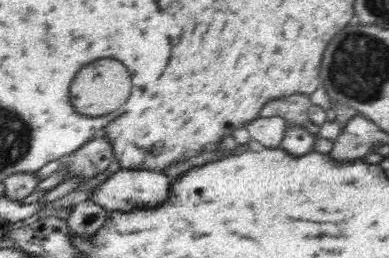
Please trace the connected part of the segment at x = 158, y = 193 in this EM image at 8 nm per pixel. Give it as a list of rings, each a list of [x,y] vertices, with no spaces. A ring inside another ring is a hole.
[[[119,169],[92,192],[92,200],[106,210],[132,210],[142,204],[162,204],[168,198],[168,188],[170,180],[160,172]],[[106,186],[110,188],[108,194]]]

